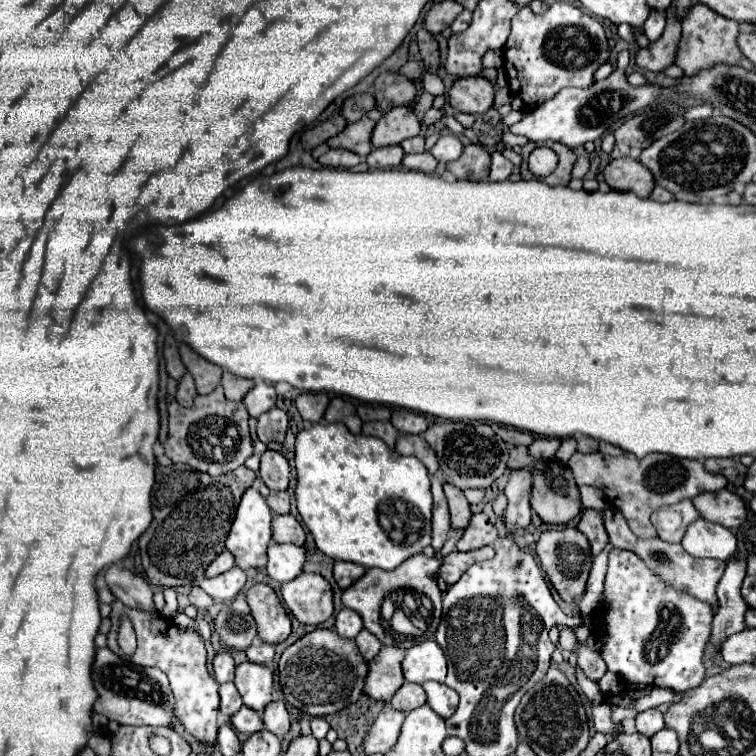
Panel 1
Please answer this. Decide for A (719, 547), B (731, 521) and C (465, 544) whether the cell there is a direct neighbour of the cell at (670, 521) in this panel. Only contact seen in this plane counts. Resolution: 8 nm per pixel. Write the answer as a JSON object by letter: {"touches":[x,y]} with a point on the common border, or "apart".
{"A":{"touches":[687,527]},"B":{"touches":[695,507]},"C":"apart"}

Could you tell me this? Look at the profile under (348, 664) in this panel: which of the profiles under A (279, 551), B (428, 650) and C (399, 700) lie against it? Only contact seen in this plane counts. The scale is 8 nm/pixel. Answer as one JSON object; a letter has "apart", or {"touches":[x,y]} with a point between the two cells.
{"A":"apart","B":"apart","C":"apart"}

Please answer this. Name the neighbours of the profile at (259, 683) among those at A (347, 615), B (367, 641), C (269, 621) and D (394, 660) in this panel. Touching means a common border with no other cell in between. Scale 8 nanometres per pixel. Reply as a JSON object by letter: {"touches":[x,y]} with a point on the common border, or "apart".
{"A":"apart","B":"apart","C":"apart","D":"apart"}

